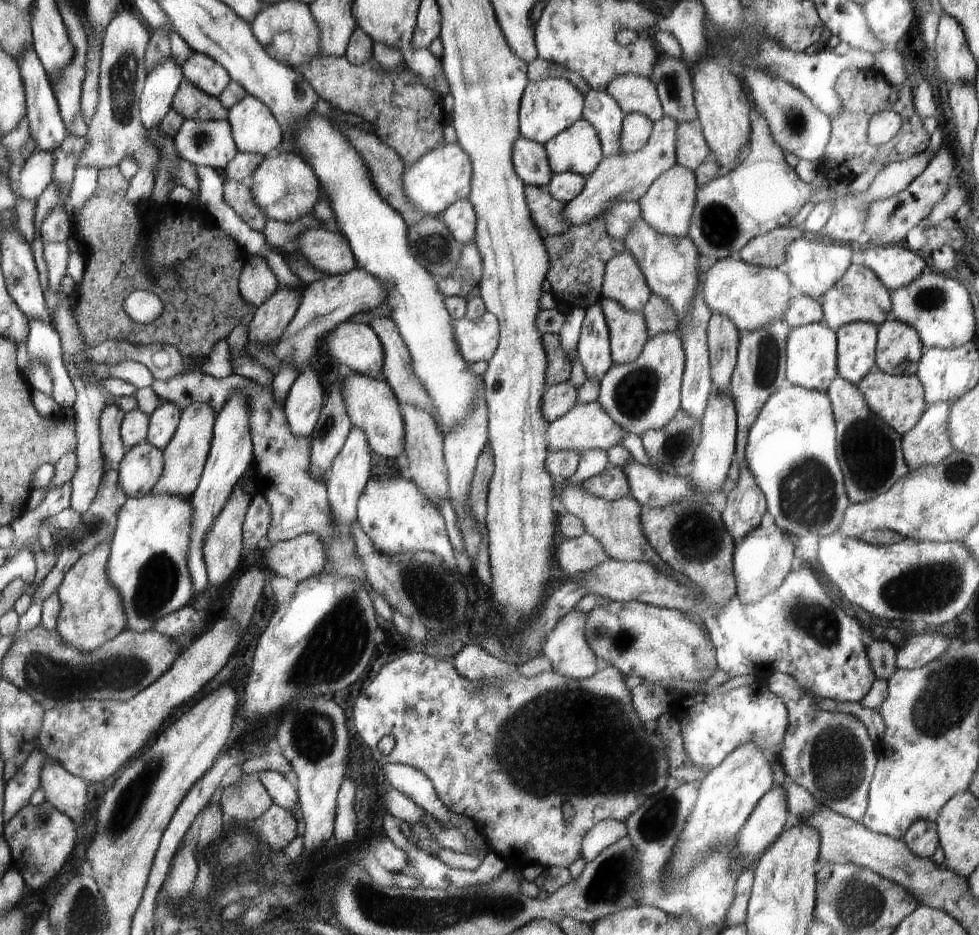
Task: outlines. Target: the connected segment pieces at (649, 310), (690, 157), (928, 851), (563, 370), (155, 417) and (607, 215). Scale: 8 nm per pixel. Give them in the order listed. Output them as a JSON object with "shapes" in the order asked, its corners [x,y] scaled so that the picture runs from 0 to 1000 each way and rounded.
{"shapes":[[[[665,313],[665,319],[662,320],[656,335],[660,339],[664,360],[677,355],[693,356],[695,340],[689,330],[675,317]]],[[[698,130],[693,134],[691,143],[693,175],[707,183],[715,180],[726,167],[726,158],[714,135]]],[[[937,877],[921,897],[935,916],[950,919],[959,906],[958,882],[954,878]]],[[[555,356],[555,368],[561,383],[559,398],[559,412],[564,413],[580,409],[583,397],[583,385],[579,382],[577,374],[573,371],[570,357]]],[[[165,430],[153,444],[153,460],[149,472],[165,482],[178,468],[185,444],[186,439],[180,432]]],[[[635,215],[624,218],[624,221],[620,222],[615,230],[619,235],[620,248],[629,257],[636,259],[640,255],[641,248],[654,235],[656,224],[653,215]]]]}

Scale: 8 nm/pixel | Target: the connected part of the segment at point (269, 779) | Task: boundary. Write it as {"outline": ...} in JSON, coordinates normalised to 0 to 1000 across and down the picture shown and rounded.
{"outline":[[[285,822],[269,824],[263,830],[274,846],[278,858],[299,871],[299,864],[304,859],[303,843],[299,834],[290,830]]]}

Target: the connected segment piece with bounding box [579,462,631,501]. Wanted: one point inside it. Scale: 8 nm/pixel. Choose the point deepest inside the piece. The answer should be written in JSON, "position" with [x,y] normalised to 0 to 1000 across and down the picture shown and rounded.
{"position":[626,518]}

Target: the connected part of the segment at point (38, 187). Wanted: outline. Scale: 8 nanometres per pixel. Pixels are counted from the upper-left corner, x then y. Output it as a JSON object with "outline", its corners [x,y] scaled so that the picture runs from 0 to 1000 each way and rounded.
{"outline":[[[39,159],[22,179],[19,190],[21,213],[38,213],[57,190],[57,164]]]}

